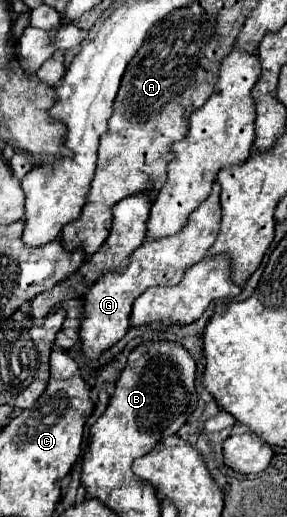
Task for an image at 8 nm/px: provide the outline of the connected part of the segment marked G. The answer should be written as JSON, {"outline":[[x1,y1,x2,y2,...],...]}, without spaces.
{"outline":[[214,181,210,197,190,215,188,225,180,233,140,245,132,253,130,265,126,267,124,273,120,275,106,273,98,283,94,283,94,287,90,287,90,291,84,295,84,319,80,323,82,351,88,355,88,359,98,359,100,353,108,351,114,343,118,343,124,337,124,333,130,327,132,303,146,289,154,285,178,285,186,269,204,259,204,253,216,241,220,229,220,217,222,217,220,185,218,181]]}

